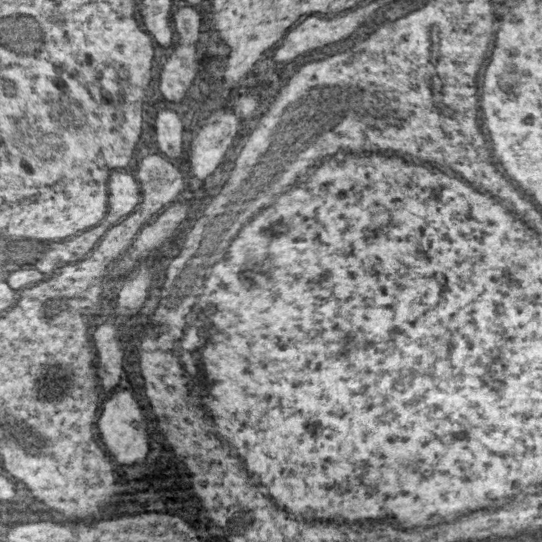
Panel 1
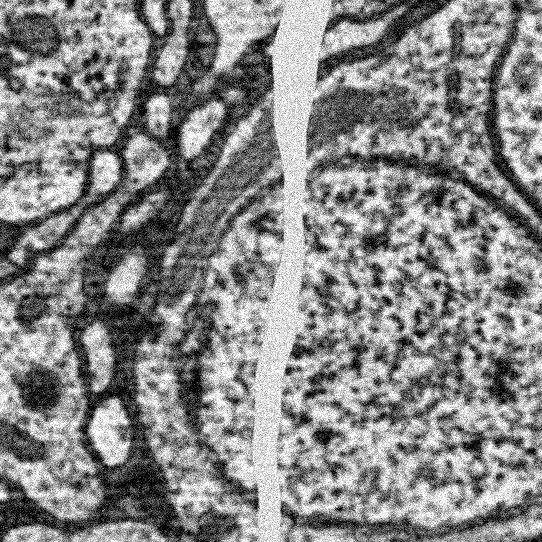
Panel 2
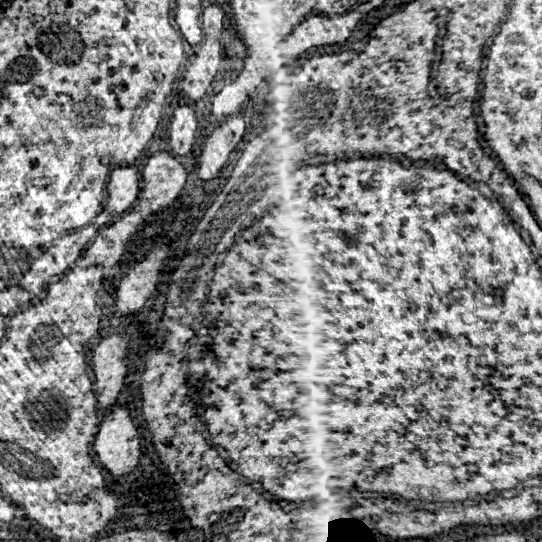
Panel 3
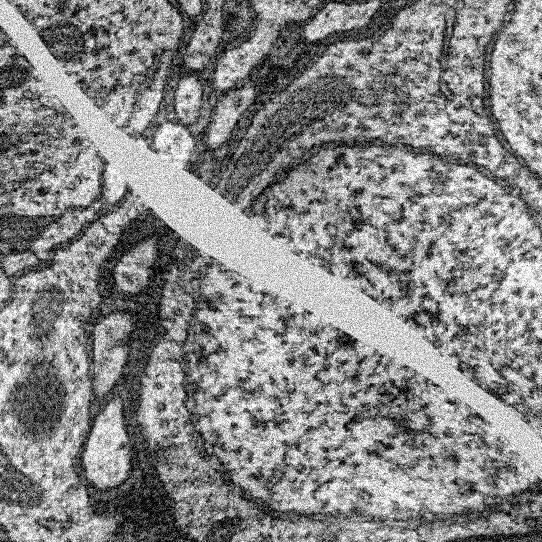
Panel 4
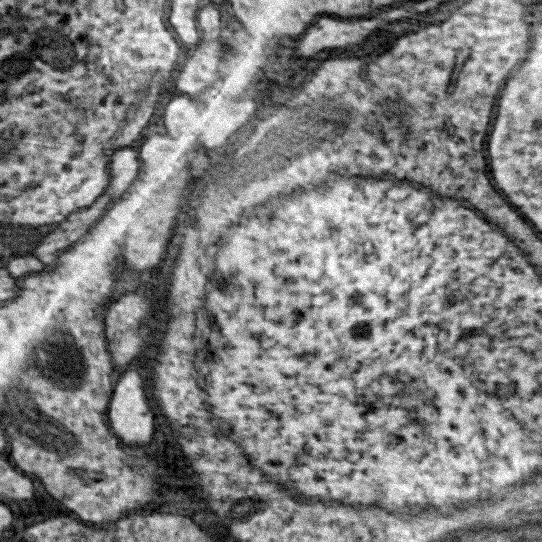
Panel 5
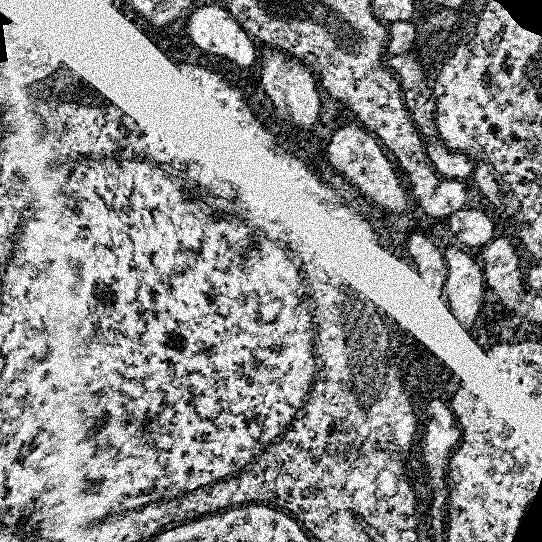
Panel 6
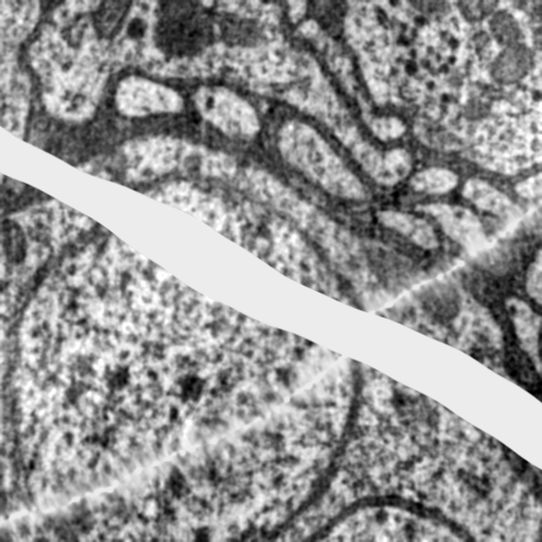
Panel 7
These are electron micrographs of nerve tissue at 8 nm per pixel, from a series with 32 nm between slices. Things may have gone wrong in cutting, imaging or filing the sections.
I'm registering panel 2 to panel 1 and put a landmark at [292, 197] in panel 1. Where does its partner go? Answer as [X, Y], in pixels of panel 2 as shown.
[278, 192]

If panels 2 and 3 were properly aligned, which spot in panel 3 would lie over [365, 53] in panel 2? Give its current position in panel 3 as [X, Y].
[335, 50]

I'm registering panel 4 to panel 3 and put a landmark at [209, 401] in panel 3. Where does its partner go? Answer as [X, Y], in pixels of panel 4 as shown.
[203, 409]

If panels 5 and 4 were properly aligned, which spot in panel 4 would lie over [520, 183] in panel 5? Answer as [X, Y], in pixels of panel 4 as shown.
[534, 146]

